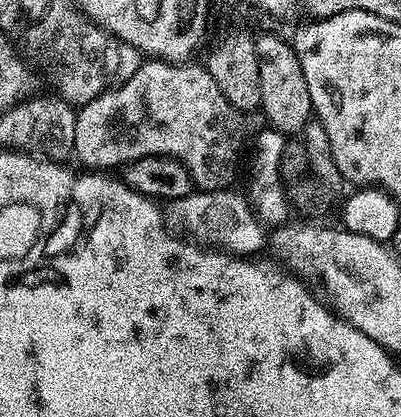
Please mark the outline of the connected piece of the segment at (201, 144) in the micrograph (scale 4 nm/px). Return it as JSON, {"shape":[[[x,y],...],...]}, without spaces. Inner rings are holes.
{"shape":[[[154,57],[148,58],[146,61],[140,62],[139,68],[137,69],[137,73],[133,73],[133,77],[129,77],[129,81],[125,81],[124,83],[118,84],[113,87],[107,88],[106,91],[101,92],[97,97],[93,97],[93,101],[89,101],[88,103],[82,104],[78,108],[77,114],[75,116],[75,150],[73,152],[74,158],[79,158],[81,162],[84,163],[84,168],[87,169],[115,169],[111,167],[119,167],[122,168],[124,165],[128,163],[134,163],[136,159],[140,159],[141,157],[149,157],[150,155],[164,155],[165,157],[173,157],[174,159],[179,159],[185,165],[185,169],[189,169],[189,173],[191,174],[191,179],[194,181],[196,188],[200,191],[226,191],[228,188],[232,186],[231,183],[235,179],[235,174],[239,171],[239,158],[243,155],[243,146],[248,146],[249,137],[247,141],[247,119],[248,116],[244,114],[244,112],[239,111],[233,105],[226,100],[225,96],[222,95],[221,91],[218,89],[217,84],[213,81],[213,77],[210,76],[210,73],[207,72],[206,66],[200,65],[199,67],[195,64],[195,61],[168,61],[165,59],[157,59]]]}

